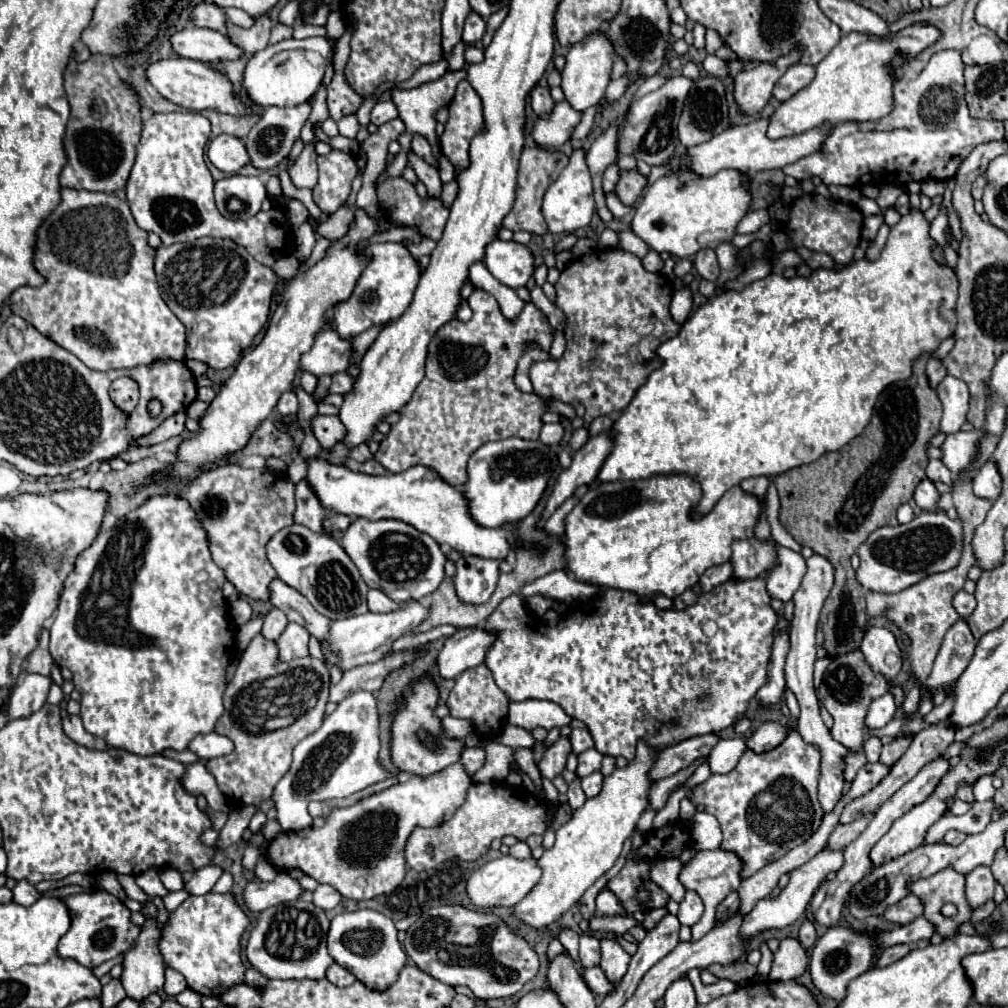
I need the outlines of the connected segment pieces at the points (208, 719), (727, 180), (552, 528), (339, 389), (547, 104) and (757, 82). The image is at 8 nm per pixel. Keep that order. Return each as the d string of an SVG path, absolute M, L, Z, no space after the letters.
M153 496L141 508L129 512L123 520L119 520L117 526L113 526L107 532L101 532L95 538L95 542L79 554L75 570L65 580L65 588L61 592L59 606L53 616L49 652L57 664L73 672L73 684L83 694L81 720L89 734L103 738L107 744L117 744L117 748L123 748L131 754L151 756L151 754L163 752L165 748L187 750L187 744L197 734L213 732L215 722L223 714L221 698L225 690L225 670L235 648L235 626L229 618L227 602L221 592L223 582L225 582L225 574L211 558L205 530L197 522L193 508L185 500L179 500L179 496Z
M721 170L719 174L711 178L699 178L695 174L673 174L673 176L663 176L655 184L647 188L645 198L635 210L631 228L633 232L649 246L649 250L655 252L667 252L677 258L687 258L699 252L701 248L717 248L723 242L731 242L735 236L735 226L739 220L747 214L751 202L749 194L749 178L737 170Z
M571 496L569 500L565 500L557 510L555 510L555 514L545 522L545 534L549 534L549 536L561 536L563 534L563 520L565 520L565 516L573 510L573 506L577 504L579 500L575 498L575 496Z
M337 372L333 376L333 384L329 386L329 394L343 394L345 396L347 392L351 392L351 388L353 388L353 378L345 372Z
M539 84L529 92L529 98L531 98L531 108L537 116L547 116L555 106L555 102L551 100L549 88L543 88Z
M791 50L789 56L781 56L773 64L759 64L751 70L743 70L734 78L734 99L741 114L759 114L769 98L775 82L785 74L791 64L797 64L801 50Z

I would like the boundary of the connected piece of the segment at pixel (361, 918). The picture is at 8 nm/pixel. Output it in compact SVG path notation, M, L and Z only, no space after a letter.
M355 910L337 914L331 920L327 934L327 948L331 958L351 970L357 980L361 980L371 990L387 990L399 976L399 970L405 966L405 952L397 940L397 928L391 918L383 916L377 910Z

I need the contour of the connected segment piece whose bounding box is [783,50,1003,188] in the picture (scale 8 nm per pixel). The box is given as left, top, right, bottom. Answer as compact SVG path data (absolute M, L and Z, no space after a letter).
M943 50L935 54L927 68L917 76L917 80L895 80L893 82L893 110L875 122L847 122L833 126L827 138L823 140L821 148L789 166L783 168L787 176L795 180L803 180L807 176L819 176L827 186L855 186L861 188L865 184L897 184L905 186L909 182L923 182L923 180L951 180L955 170L959 170L963 158L971 154L971 150L983 142L995 142L1003 138L1003 122L995 120L977 120L969 114L965 104L965 86L963 86L963 68L961 54L955 50Z

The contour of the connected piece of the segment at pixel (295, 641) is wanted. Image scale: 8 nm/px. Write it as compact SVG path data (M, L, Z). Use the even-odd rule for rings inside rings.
M289 622L287 628L283 630L283 634L275 642L279 646L279 660L289 662L293 658L307 656L309 654L307 642L309 642L309 632L303 626Z

